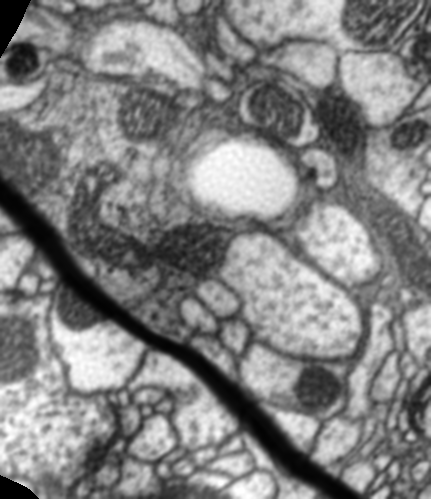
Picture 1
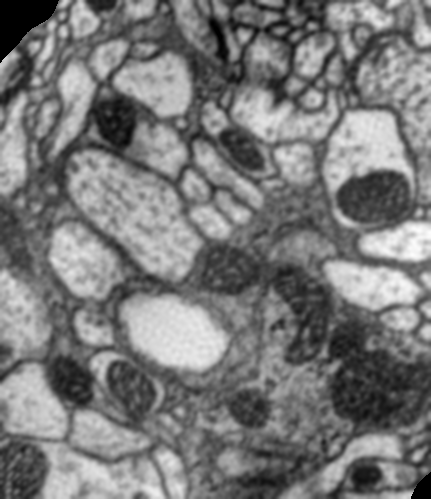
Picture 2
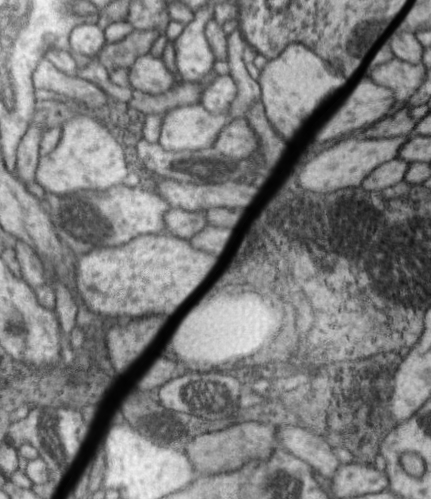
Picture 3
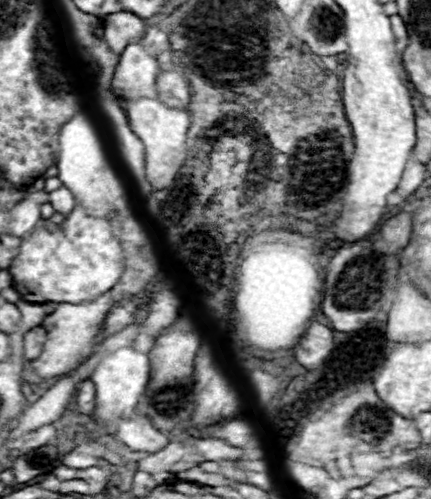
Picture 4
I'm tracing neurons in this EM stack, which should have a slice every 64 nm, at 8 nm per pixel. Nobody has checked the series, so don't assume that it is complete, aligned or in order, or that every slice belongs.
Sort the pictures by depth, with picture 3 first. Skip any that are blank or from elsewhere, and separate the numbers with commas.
3, 2, 1, 4

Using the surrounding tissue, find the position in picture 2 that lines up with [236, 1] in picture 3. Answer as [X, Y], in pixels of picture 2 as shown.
[372, 39]

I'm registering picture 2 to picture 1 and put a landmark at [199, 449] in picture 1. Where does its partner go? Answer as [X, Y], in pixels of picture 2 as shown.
[281, 36]

